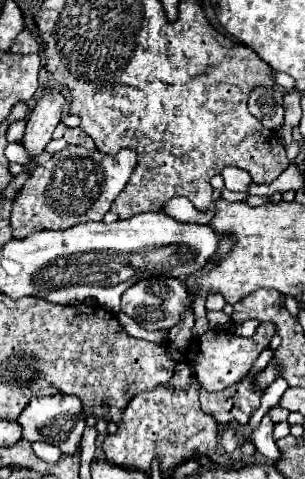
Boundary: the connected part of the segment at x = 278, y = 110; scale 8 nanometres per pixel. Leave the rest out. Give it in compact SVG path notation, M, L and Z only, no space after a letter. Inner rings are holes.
M255 86L249 94L249 112L269 130L283 126L283 92L279 88Z

